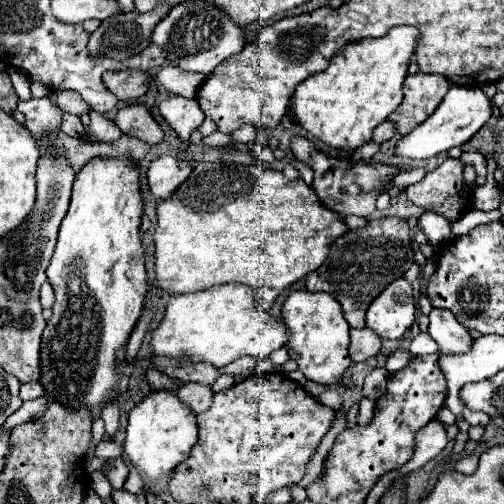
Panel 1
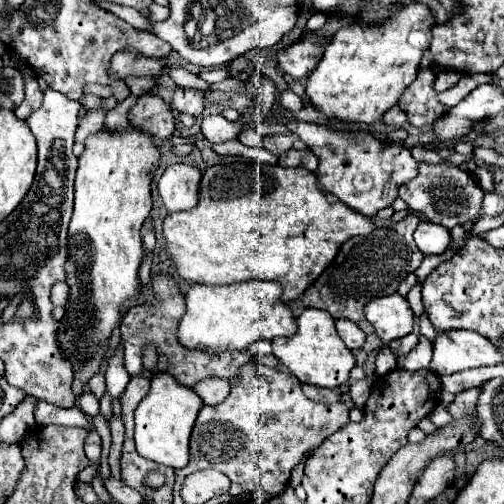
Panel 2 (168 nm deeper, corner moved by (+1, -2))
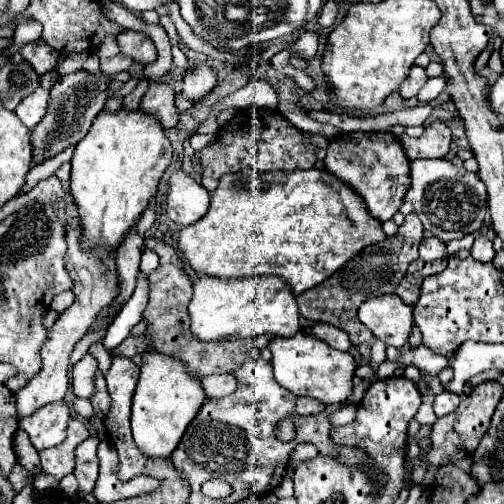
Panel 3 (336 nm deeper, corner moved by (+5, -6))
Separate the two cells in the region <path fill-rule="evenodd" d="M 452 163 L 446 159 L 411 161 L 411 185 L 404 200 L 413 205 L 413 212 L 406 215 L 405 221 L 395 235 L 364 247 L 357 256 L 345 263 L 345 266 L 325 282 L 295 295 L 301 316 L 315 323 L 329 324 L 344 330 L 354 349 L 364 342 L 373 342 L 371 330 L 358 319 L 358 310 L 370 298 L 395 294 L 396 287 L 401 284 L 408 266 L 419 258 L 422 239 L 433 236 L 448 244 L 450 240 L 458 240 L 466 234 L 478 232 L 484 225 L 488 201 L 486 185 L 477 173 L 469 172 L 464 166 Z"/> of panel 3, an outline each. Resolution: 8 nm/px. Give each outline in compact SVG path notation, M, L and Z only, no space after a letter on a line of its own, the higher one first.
M416 159L411 161L411 185L404 200L413 205L426 236L438 238L444 244L478 232L484 225L488 195L486 185L478 174L469 172L446 159Z
M414 211L406 215L406 219L395 235L387 237L382 242L364 247L357 256L350 259L333 276L318 286L309 288L300 295L295 295L299 313L306 320L315 323L329 324L344 330L357 349L364 342L373 342L371 330L366 328L358 319L357 313L365 301L384 294L395 294L396 287L401 284L408 266L419 258L419 247L422 239L426 237L424 226Z

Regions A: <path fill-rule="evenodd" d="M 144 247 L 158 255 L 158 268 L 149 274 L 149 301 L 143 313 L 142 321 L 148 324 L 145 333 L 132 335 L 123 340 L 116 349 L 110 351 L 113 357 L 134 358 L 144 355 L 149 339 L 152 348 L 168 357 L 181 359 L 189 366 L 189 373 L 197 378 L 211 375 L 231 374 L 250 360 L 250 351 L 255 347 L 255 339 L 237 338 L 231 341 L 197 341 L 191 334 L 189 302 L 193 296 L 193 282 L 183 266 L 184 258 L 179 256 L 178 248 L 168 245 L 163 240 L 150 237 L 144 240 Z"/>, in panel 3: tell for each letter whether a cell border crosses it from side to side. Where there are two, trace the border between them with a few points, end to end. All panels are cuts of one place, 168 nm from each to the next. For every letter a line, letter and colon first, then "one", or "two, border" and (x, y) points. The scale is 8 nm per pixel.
A: one

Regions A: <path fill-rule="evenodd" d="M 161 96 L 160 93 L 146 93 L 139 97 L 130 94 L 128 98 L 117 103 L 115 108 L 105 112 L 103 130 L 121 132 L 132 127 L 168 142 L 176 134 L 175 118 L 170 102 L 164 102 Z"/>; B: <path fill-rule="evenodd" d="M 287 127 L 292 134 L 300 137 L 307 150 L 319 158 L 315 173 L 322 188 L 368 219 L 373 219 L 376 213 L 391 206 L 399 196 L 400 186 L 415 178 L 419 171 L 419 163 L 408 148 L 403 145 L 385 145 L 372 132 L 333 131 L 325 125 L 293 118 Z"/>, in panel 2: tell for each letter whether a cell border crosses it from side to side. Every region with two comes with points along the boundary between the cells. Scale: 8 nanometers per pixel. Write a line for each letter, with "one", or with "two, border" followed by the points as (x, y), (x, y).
A: two, border (138, 97), (126, 115), (129, 126)
B: one

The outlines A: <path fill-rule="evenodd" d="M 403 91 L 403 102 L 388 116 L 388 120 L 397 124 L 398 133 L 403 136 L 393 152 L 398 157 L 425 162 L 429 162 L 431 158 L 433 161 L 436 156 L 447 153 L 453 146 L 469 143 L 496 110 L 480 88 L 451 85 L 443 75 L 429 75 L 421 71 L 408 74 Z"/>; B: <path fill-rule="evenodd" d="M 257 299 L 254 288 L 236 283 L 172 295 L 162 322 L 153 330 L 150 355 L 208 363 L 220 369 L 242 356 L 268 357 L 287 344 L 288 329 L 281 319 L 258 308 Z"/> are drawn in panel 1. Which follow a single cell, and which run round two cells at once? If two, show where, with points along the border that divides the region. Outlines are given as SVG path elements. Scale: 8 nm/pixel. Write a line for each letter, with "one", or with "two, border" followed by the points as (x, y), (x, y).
A: two, border (452, 85), (432, 113), (403, 136)
B: one

